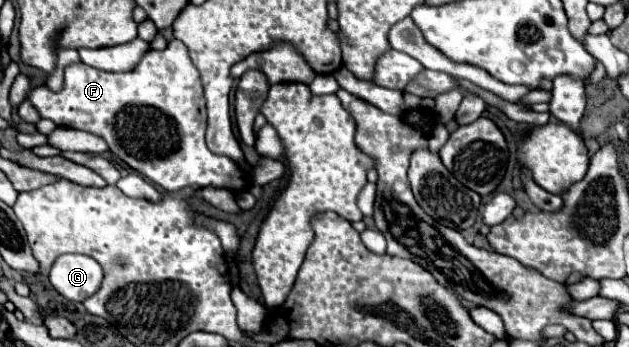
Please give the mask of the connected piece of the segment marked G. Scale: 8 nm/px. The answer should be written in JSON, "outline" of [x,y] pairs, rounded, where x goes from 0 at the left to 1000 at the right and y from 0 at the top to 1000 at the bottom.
{"outline":[[[95,735],[86,752],[76,798],[95,850],[102,850],[108,867],[130,873],[159,833],[165,781],[146,741]]]}

